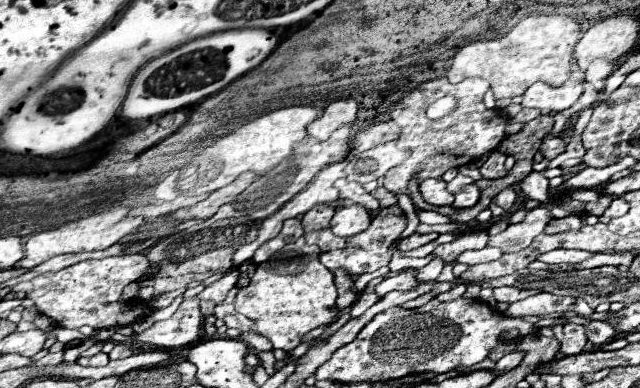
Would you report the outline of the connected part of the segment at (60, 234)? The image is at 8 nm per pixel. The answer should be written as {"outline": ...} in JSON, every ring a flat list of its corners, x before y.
{"outline":[[113,208,113,210,99,212,99,214,89,214,75,222,67,222,59,228,49,228,39,234,33,234,25,244,25,258,19,262,19,266,29,270,29,268,35,268,35,266,51,260,53,256,59,256,59,254,107,250,109,246,119,242,123,236,127,236,141,224,141,218,131,218,131,216,127,216,127,212,129,212,129,208]]}

